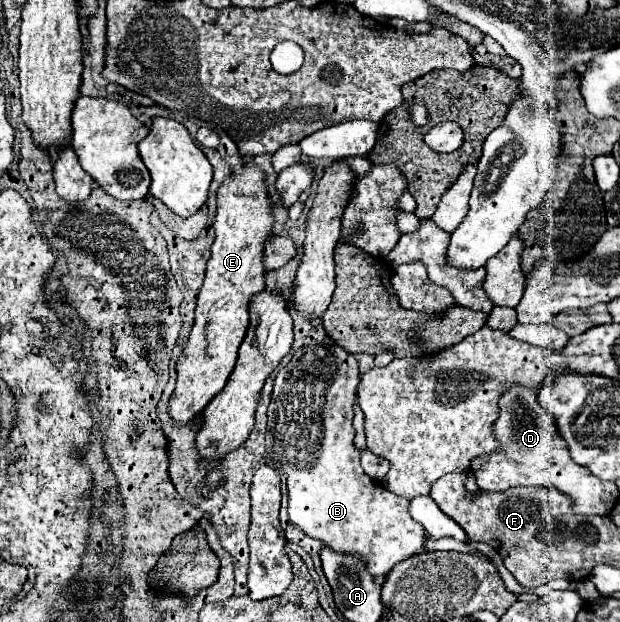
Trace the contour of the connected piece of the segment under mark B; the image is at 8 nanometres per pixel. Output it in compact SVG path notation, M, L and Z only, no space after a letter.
M316 343L300 347L288 365L284 365L272 389L272 401L268 405L268 431L266 453L288 477L288 515L306 535L330 545L338 551L352 551L366 559L366 565L374 577L386 575L396 563L424 551L424 529L408 513L408 499L398 497L378 481L370 479L360 467L360 451L354 447L354 399L360 383L356 355L330 343Z

